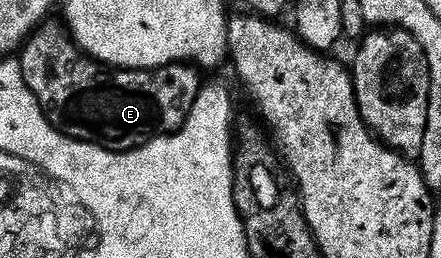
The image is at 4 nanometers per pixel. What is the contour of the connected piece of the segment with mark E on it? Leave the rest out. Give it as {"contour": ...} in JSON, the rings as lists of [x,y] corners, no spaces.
{"contour":[[[47,21],[34,33],[27,36],[18,48],[17,58],[21,77],[25,85],[37,97],[45,117],[51,124],[70,139],[85,136],[88,143],[98,143],[104,147],[130,149],[156,135],[170,133],[182,127],[193,101],[199,95],[201,86],[200,72],[192,64],[166,63],[164,67],[140,69],[121,67],[114,72],[111,83],[107,83],[108,68],[98,61],[87,61],[83,71],[79,71],[81,52],[74,39],[65,30],[62,22]]]}

